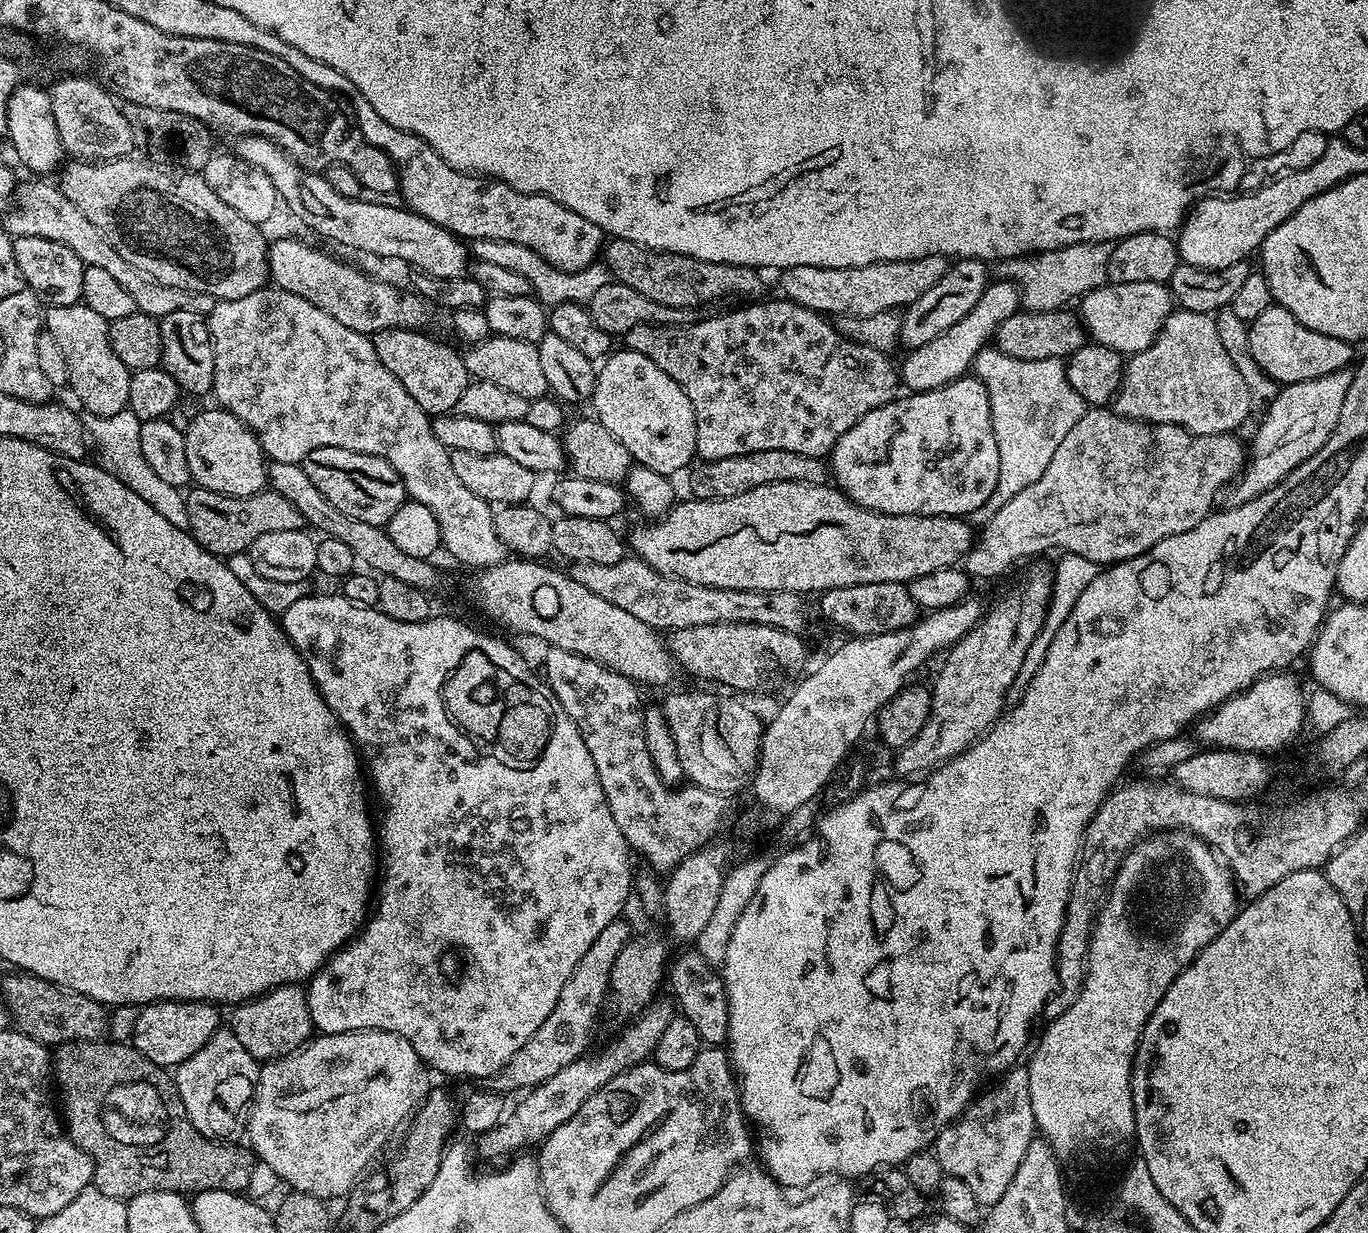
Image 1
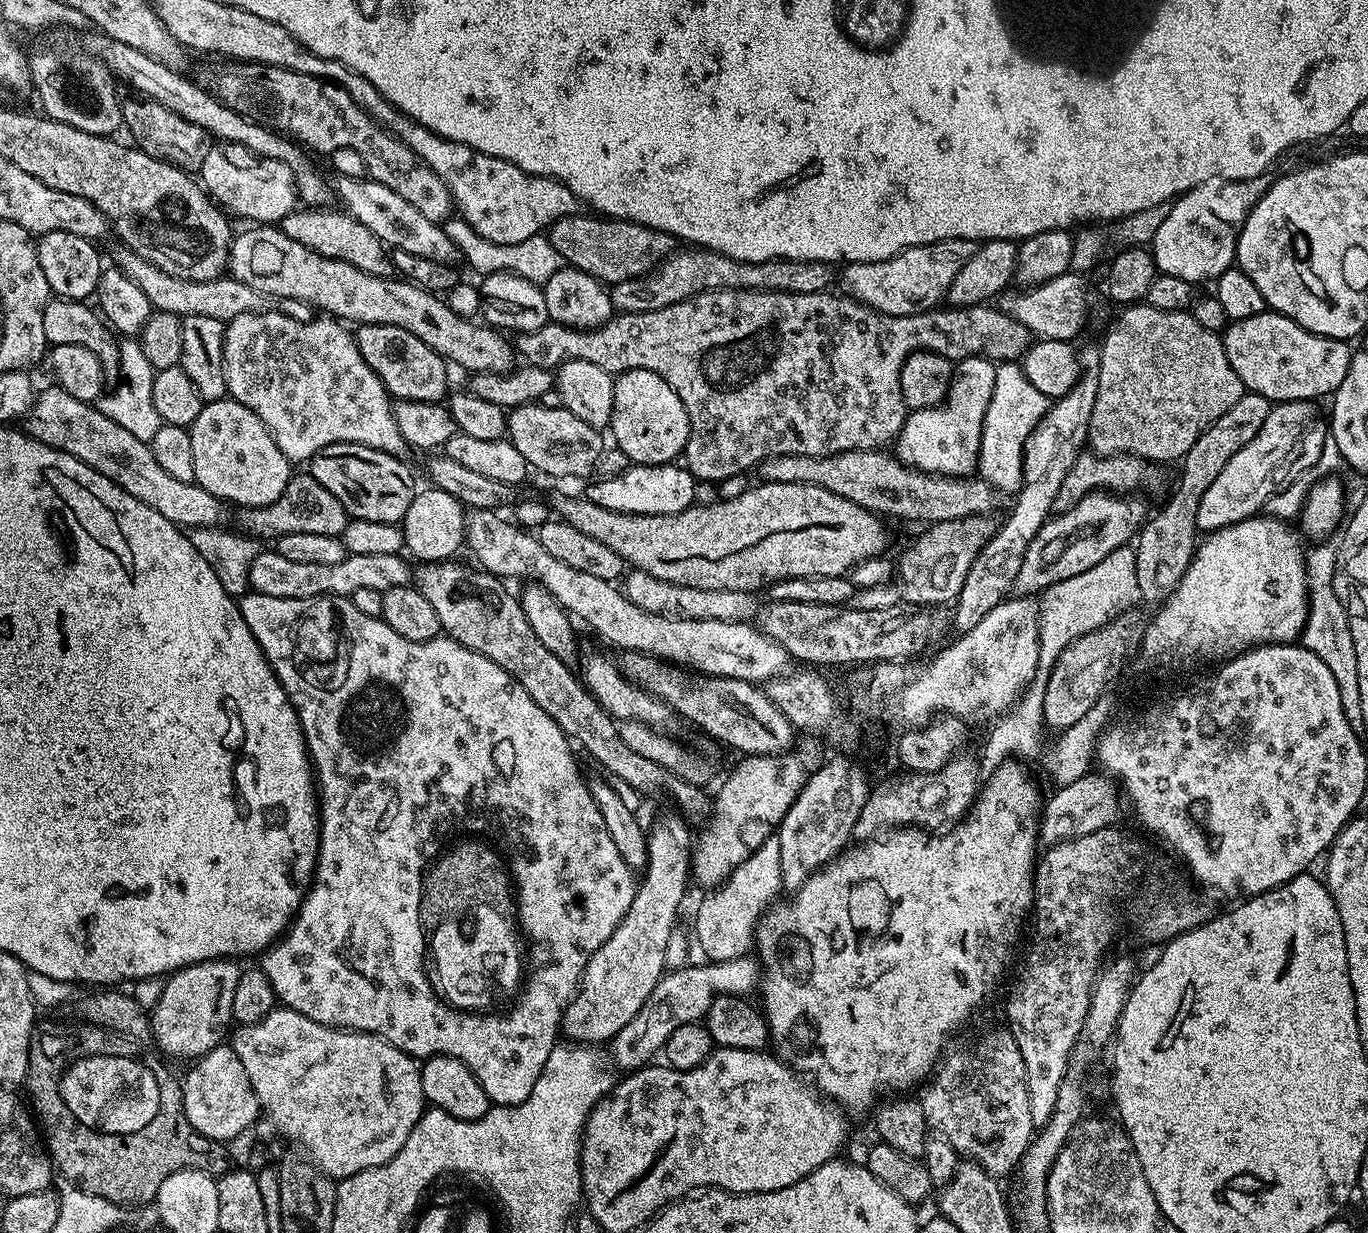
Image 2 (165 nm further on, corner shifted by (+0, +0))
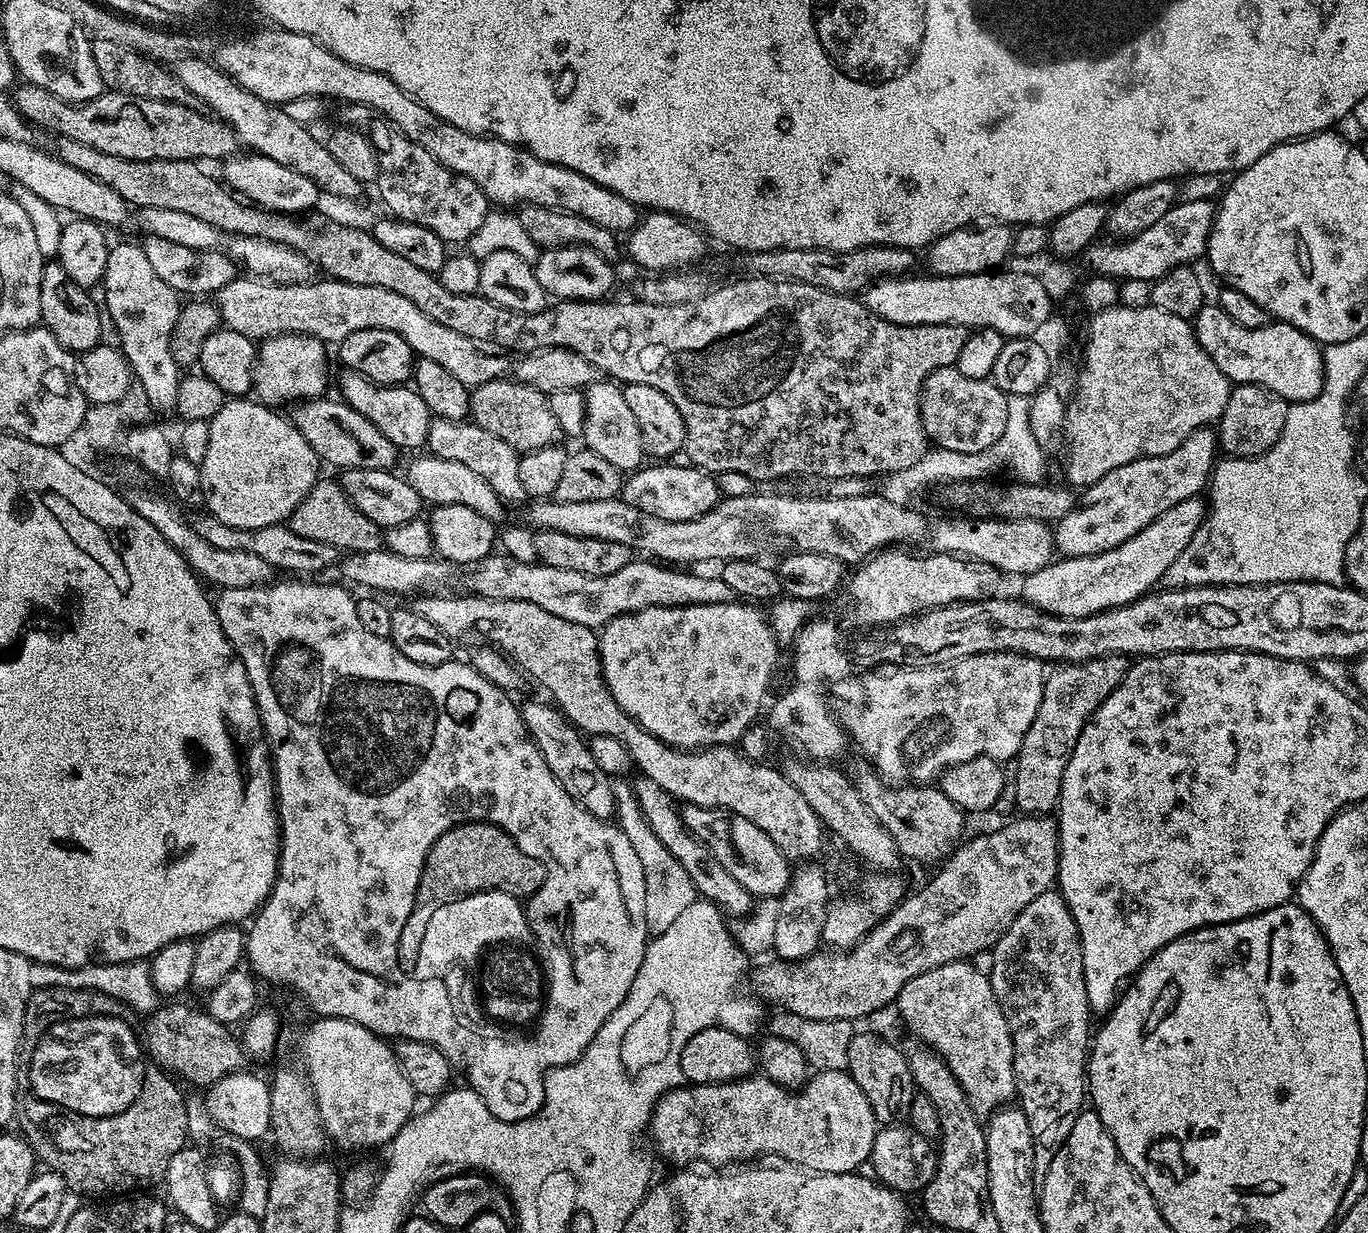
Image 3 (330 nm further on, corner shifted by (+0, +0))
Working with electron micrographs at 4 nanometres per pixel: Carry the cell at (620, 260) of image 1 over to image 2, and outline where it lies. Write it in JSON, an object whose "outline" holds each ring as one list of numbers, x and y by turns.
{"outline":[[596,214,563,216,550,229,550,239,564,262,588,272,605,285,626,282,630,278,647,276,654,268,673,255,673,237,666,232,655,232,629,220,601,218]]}

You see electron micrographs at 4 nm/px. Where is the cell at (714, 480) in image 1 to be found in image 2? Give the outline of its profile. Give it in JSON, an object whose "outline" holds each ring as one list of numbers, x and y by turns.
{"outline":[[869,450,839,452,833,456,771,456,759,464,759,479,766,484,817,484,881,518,893,516,896,520,924,520,928,524,965,520,967,516,988,516,1002,500,1001,493,982,478,919,472,886,453]]}

